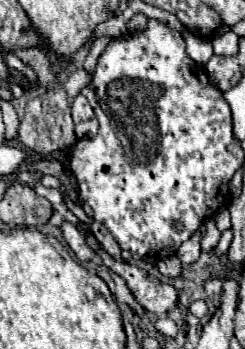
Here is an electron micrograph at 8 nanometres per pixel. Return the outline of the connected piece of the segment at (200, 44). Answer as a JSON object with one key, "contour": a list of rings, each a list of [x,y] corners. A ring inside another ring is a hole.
{"contour":[[[188,32],[186,34],[186,52],[196,64],[204,66],[212,58],[212,42],[208,38],[202,38],[198,34]]]}

